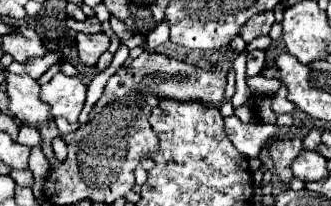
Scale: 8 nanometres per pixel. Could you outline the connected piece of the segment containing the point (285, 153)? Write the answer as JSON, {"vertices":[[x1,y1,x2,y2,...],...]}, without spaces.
{"vertices":[[291,139,291,141,279,141,273,149,271,149,271,157,275,163,275,171,279,175,279,179,289,185,289,181,293,179,291,173,291,163,295,161,295,157,301,153,301,139]]}

